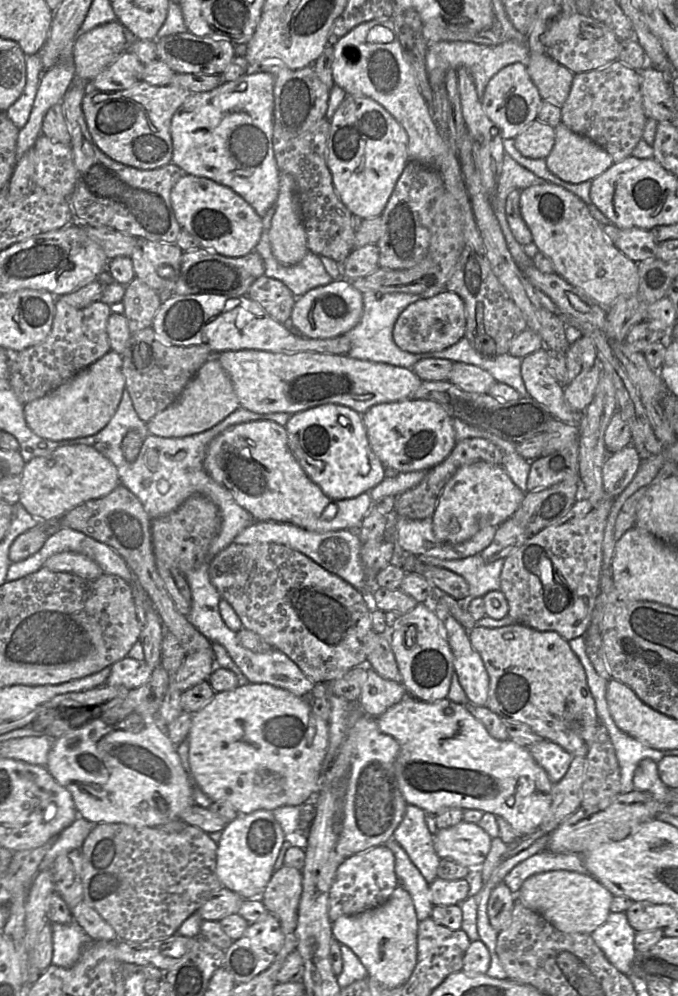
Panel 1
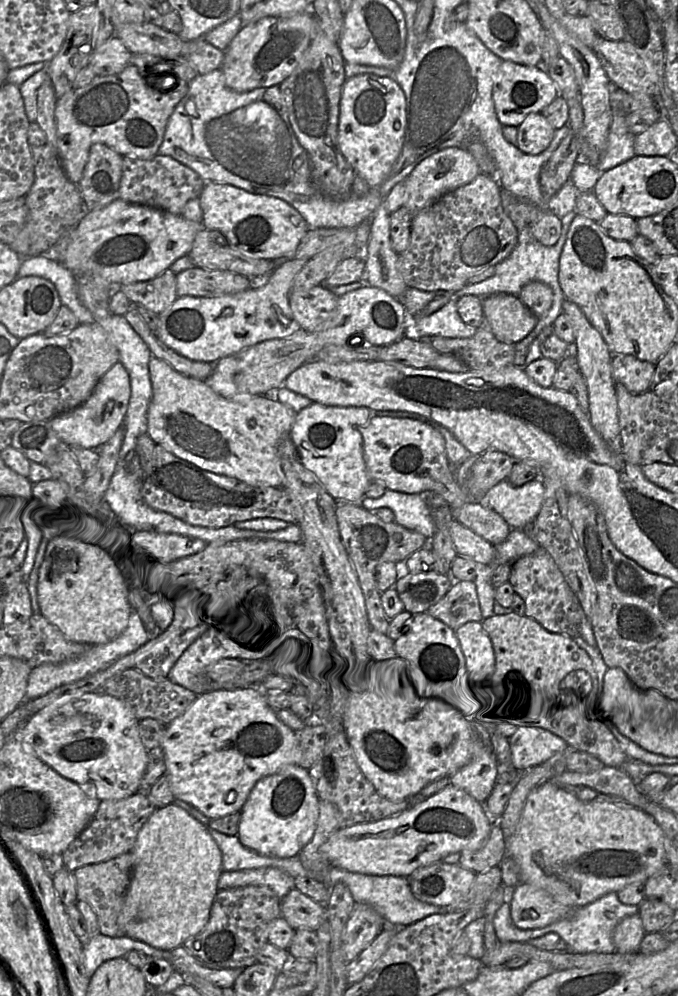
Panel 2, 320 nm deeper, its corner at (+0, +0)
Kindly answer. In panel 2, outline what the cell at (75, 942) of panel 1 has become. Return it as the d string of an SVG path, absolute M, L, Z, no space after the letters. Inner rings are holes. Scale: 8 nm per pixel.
M102 934L88 940L82 945L84 967L87 976L92 977L97 968L104 962L124 958L130 951L139 951L146 956L152 956L170 961L171 952L154 948L142 941L127 936L109 937Z

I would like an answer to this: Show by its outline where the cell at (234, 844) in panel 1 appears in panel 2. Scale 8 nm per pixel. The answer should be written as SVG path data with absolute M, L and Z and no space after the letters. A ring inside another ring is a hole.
M297 764L287 765L252 788L240 810L237 836L244 847L262 856L294 857L312 839L318 815L319 798L309 771Z

